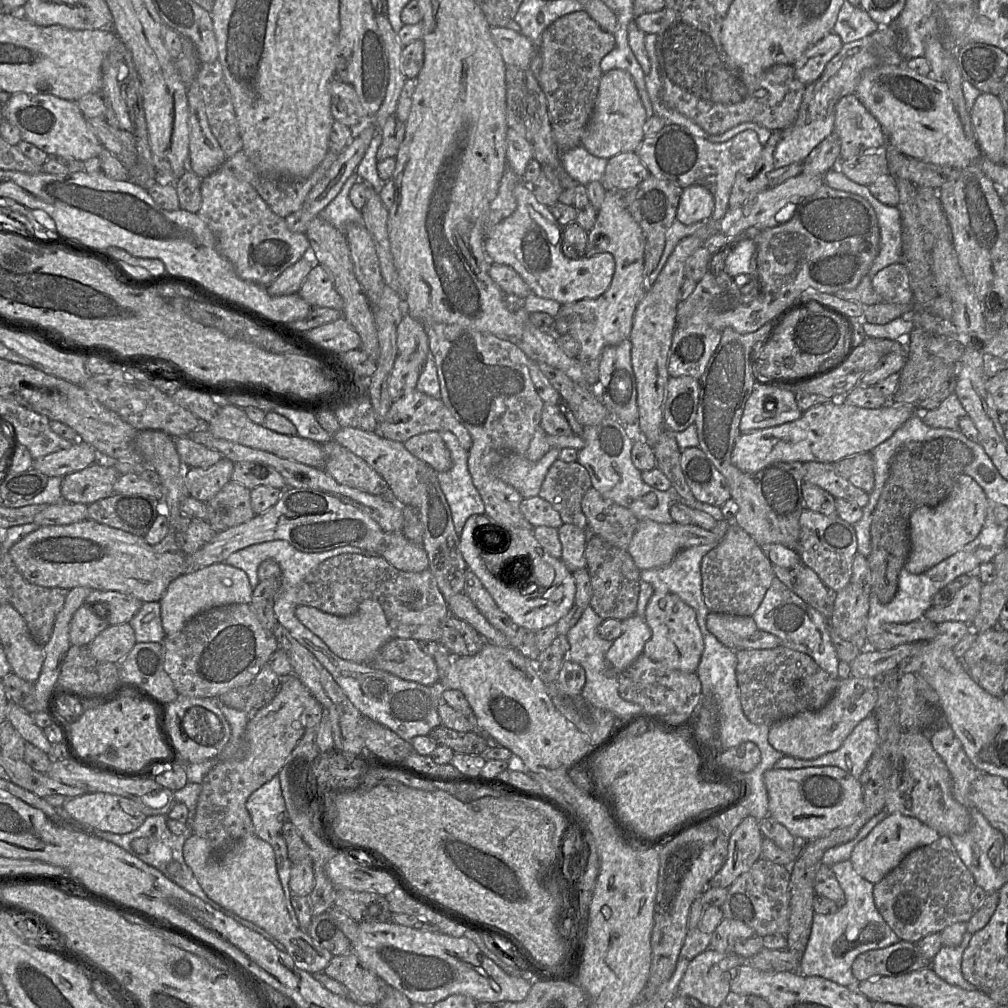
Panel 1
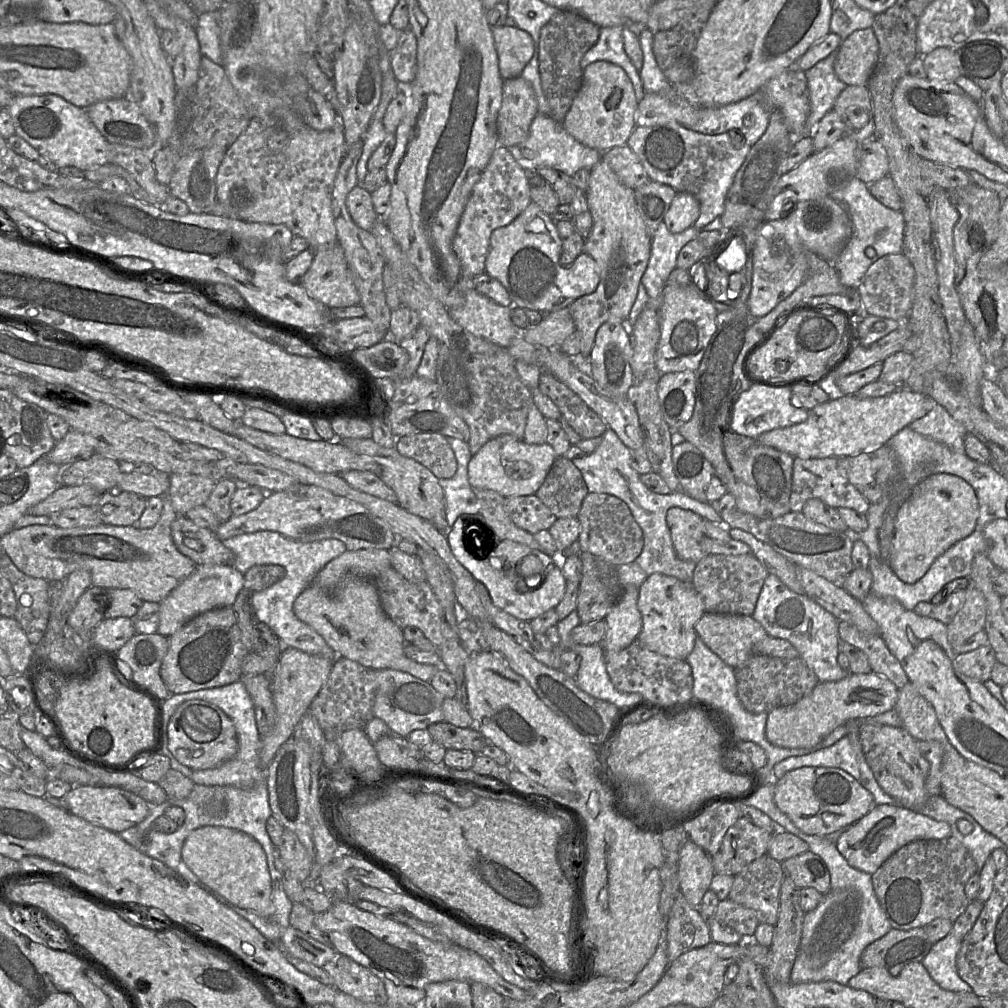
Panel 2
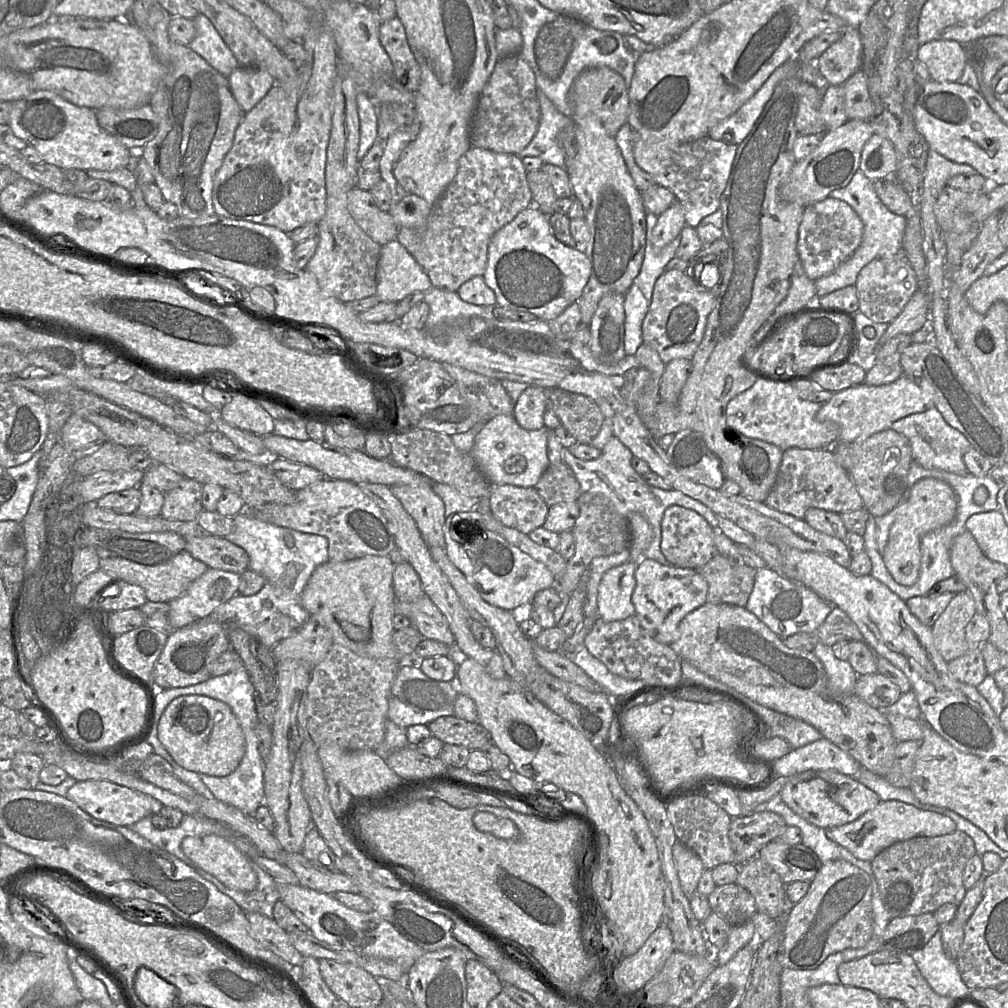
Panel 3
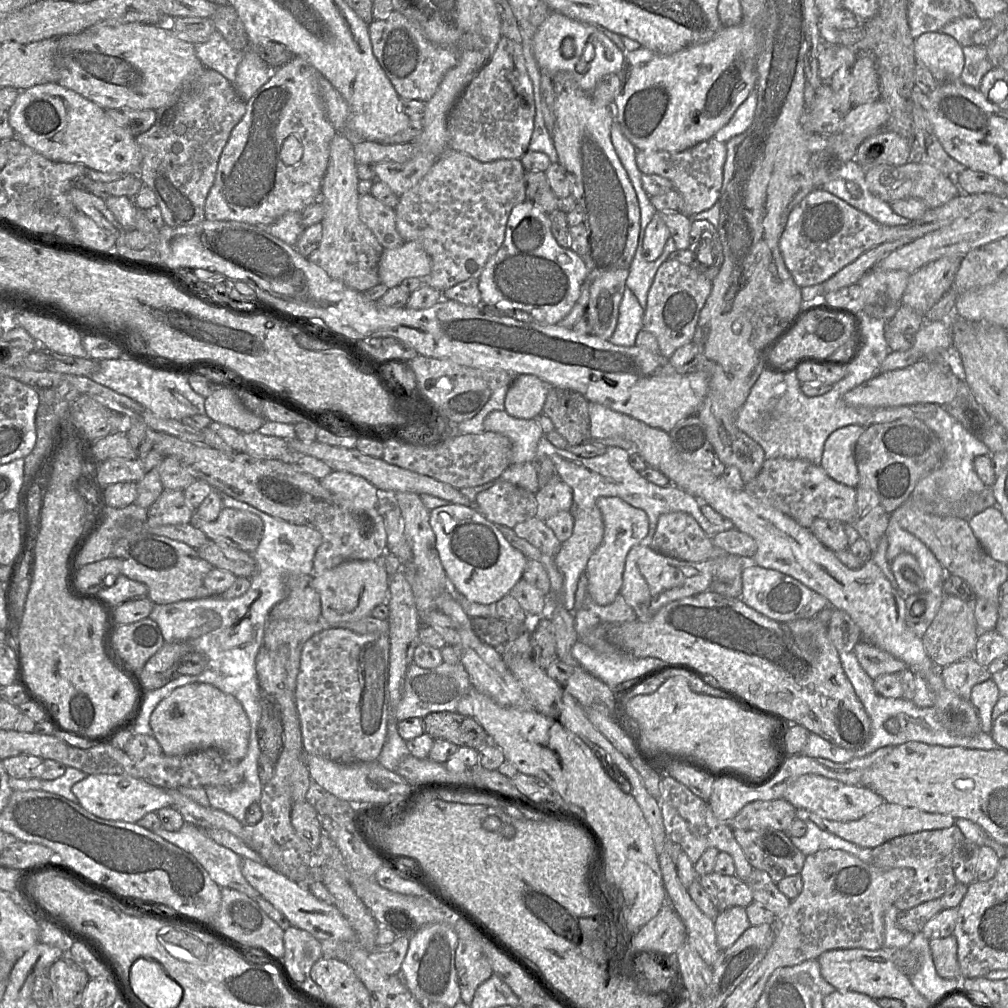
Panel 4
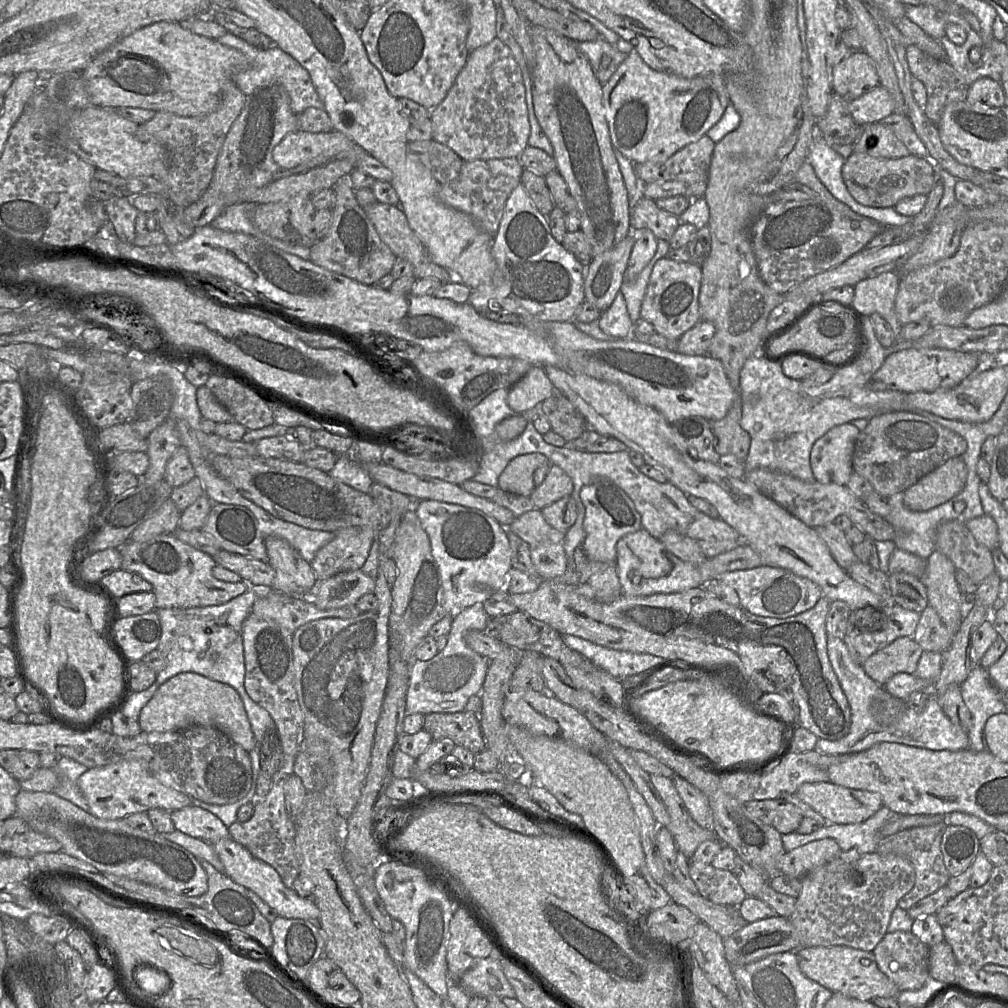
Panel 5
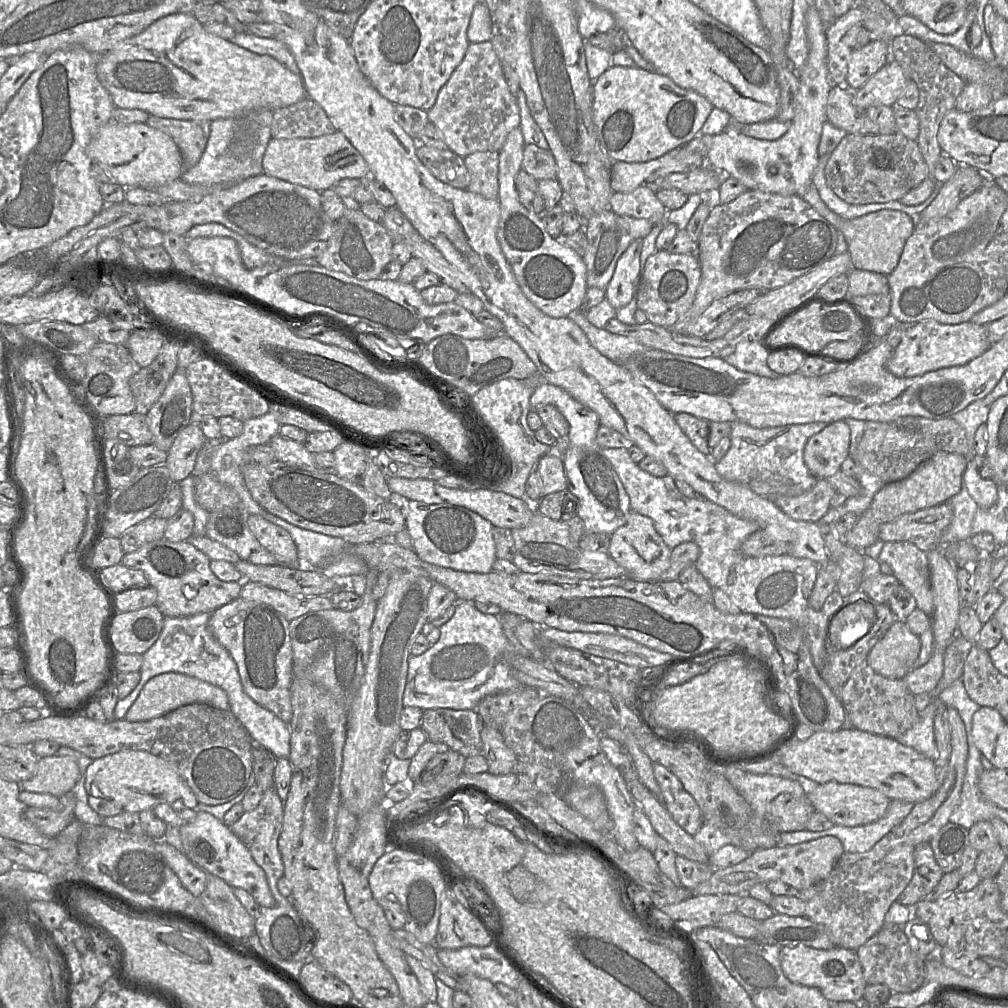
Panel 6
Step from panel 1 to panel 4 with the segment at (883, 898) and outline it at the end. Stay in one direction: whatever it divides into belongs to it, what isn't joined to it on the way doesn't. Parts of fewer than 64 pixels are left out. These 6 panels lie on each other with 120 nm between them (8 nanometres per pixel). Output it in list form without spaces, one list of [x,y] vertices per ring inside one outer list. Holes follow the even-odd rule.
[[[953,825],[945,829],[921,831],[913,834],[898,836],[872,849],[872,864],[874,866],[880,869],[908,867],[914,869],[916,872],[913,885],[894,903],[900,911],[910,910],[923,902],[941,898],[958,882],[953,871],[952,852],[955,845],[964,838],[965,836],[959,827]]]

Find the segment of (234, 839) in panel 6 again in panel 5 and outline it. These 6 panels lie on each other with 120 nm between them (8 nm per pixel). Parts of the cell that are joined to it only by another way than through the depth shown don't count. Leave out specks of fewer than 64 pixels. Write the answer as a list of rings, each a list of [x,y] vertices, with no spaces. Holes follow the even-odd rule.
[[[231,837],[217,841],[213,847],[224,865],[224,873],[235,883],[255,892],[279,916],[309,920],[318,924],[320,911],[313,902],[313,893],[306,898],[300,897],[292,888],[284,885],[278,872],[271,865],[256,858],[248,849]]]

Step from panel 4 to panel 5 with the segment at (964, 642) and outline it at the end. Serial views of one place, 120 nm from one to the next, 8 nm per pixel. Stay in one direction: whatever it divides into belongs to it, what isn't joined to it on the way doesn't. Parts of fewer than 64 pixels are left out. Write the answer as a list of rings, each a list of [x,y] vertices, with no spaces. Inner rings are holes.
[[[927,606],[921,612],[920,620],[914,633],[914,640],[921,645],[924,651],[940,652],[944,654],[950,648],[958,630],[959,628],[954,633],[950,632],[937,612],[932,607]]]

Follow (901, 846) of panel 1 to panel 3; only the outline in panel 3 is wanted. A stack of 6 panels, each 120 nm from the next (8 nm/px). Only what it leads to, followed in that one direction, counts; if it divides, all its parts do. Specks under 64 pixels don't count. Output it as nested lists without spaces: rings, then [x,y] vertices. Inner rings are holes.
[[[886,800],[880,801],[873,809],[853,822],[824,830],[828,839],[846,848],[856,858],[872,862],[882,850],[896,842],[918,836],[943,836],[956,829],[955,822],[941,813],[922,810],[896,800]]]

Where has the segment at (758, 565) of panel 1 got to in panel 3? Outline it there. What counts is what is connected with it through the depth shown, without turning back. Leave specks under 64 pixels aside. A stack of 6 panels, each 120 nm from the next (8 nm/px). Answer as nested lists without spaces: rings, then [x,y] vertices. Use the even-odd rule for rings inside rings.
[[[715,554],[698,571],[708,584],[707,603],[746,608],[754,587],[756,569]]]

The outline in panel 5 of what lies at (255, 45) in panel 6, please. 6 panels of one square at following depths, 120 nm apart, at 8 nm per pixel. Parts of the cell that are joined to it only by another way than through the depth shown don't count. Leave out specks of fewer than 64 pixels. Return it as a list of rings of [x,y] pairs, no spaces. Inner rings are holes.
[[[226,33],[218,38],[217,41],[239,50],[248,58],[248,67],[236,73],[232,78],[232,81],[246,96],[251,95],[258,88],[270,84],[280,84],[286,89],[290,107],[296,114],[300,114],[309,107],[324,109],[323,102],[318,96],[307,70],[279,47],[266,50],[260,49],[231,33]]]

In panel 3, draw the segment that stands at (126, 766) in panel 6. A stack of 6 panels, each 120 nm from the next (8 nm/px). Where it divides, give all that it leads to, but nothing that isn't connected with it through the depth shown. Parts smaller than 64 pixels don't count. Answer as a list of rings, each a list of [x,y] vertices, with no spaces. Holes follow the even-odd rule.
[[[82,781],[72,786],[66,798],[95,819],[116,826],[131,827],[146,817],[159,813],[163,805],[155,798],[109,781]]]

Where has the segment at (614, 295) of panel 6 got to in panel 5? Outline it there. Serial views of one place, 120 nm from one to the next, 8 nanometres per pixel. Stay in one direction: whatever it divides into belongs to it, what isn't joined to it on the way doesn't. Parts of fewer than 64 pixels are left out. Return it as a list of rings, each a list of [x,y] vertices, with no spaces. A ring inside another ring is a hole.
[[[648,229],[634,231],[634,245],[632,247],[628,266],[625,271],[625,280],[633,281],[650,262],[657,250],[657,238]]]

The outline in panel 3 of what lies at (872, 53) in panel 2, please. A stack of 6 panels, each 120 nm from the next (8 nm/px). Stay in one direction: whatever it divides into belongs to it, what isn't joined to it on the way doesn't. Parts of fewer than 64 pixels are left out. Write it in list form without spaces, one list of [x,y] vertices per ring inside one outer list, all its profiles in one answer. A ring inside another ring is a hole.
[[[846,28],[841,38],[817,59],[820,75],[829,85],[843,85],[861,69],[863,46],[857,28]]]

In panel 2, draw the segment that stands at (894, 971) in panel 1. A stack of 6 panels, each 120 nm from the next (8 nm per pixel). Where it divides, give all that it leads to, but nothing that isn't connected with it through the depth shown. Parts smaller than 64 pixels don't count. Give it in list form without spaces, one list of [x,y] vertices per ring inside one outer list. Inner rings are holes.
[[[925,927],[909,930],[892,928],[866,947],[861,955],[861,969],[884,967],[889,971],[911,962],[921,962],[932,946]]]

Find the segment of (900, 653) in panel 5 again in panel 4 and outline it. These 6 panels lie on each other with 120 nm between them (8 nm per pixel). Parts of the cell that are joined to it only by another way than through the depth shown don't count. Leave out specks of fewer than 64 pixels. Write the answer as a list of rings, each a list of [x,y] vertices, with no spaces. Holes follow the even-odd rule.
[[[860,640],[854,646],[853,652],[862,669],[872,680],[883,674],[899,673],[908,669],[905,662],[867,640]]]

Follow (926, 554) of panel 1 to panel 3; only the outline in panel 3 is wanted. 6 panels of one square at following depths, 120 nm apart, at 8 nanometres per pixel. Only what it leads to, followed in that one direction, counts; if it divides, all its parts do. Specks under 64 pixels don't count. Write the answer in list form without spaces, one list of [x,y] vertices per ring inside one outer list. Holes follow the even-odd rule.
[[[933,477],[917,481],[910,489],[907,499],[900,504],[900,512],[889,534],[883,555],[884,563],[894,580],[904,586],[912,586],[921,570],[921,540],[923,536],[950,524],[957,511],[957,496],[946,482]]]

